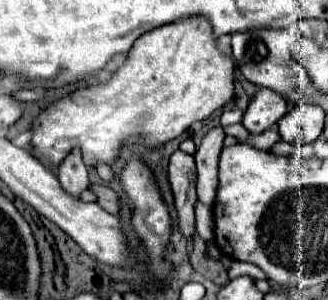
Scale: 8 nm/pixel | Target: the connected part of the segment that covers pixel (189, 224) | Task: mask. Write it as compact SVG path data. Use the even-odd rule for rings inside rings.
M176 150L170 158L168 176L178 210L178 228L186 238L194 234L194 204L196 204L196 166L194 156Z

